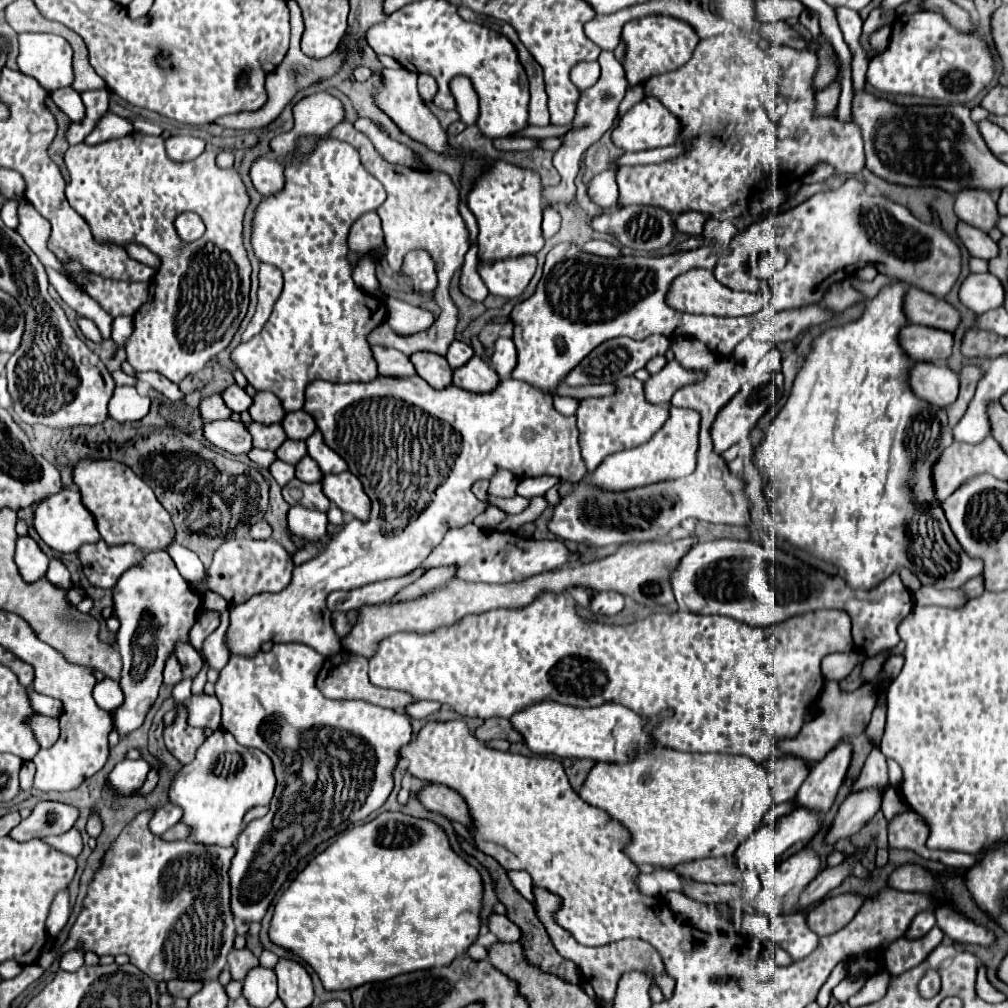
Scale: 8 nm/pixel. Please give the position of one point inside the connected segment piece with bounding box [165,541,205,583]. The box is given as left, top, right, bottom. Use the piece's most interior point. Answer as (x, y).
(188, 563)

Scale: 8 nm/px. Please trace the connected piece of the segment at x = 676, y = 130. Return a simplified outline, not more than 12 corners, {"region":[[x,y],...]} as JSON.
{"region":[[645,97],[612,131],[621,151],[675,145],[681,123]]}

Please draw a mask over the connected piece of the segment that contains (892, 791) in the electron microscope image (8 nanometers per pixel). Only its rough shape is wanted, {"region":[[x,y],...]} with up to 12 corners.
{"region":[[897,787],[885,789],[881,811],[887,821],[907,811]]}

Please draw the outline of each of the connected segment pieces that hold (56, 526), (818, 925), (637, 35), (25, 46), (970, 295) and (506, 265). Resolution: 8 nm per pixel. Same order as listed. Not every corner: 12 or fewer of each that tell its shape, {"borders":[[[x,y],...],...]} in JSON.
{"borders":[[[79,491],[43,499],[31,525],[57,553],[97,543]],[[853,893],[823,899],[807,913],[819,937],[843,929],[863,897]],[[667,15],[625,23],[629,87],[685,65],[699,43]],[[21,33],[19,71],[45,91],[73,83],[59,35]],[[969,273],[959,301],[977,315],[1001,307],[1003,285]],[[533,255],[479,263],[489,293],[519,297],[537,267]]]}

